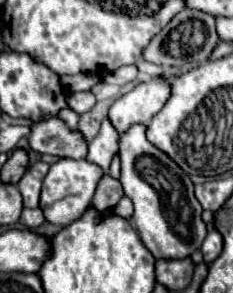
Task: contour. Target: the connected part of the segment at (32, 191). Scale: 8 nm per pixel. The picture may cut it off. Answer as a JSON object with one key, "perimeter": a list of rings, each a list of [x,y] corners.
{"perimeter":[[[39,160],[33,166],[29,166],[27,172],[23,174],[23,178],[19,180],[17,188],[23,194],[23,204],[27,208],[37,208],[39,206],[41,184],[43,184],[43,178],[47,176],[47,172],[49,172],[49,164],[45,164],[45,162]]]}

